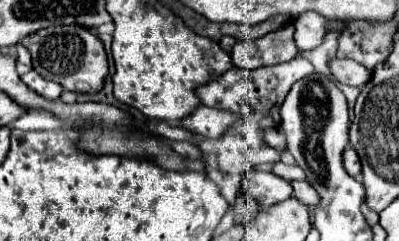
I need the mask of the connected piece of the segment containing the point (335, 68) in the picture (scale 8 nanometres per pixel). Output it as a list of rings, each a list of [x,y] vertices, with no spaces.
[[[334,58],[330,62],[330,70],[332,70],[334,80],[348,84],[348,86],[358,86],[358,88],[362,88],[372,78],[372,70],[368,70],[366,66],[354,62],[354,60]]]

